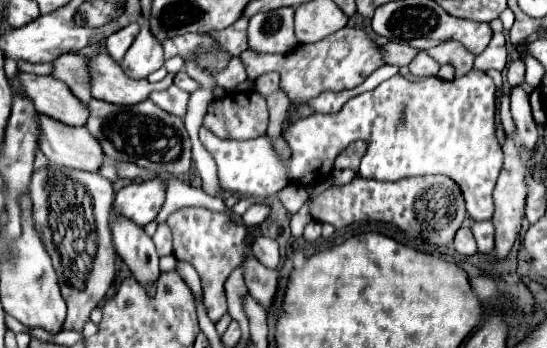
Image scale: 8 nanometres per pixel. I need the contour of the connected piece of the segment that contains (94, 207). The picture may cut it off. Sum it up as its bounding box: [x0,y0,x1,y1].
[30,163,116,329]

